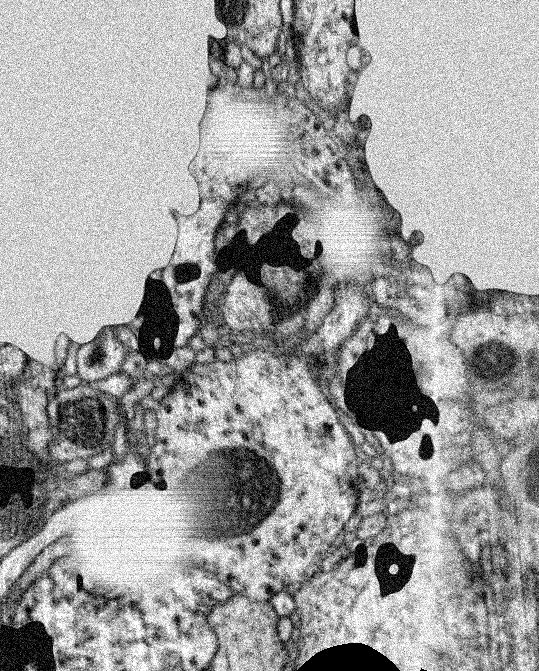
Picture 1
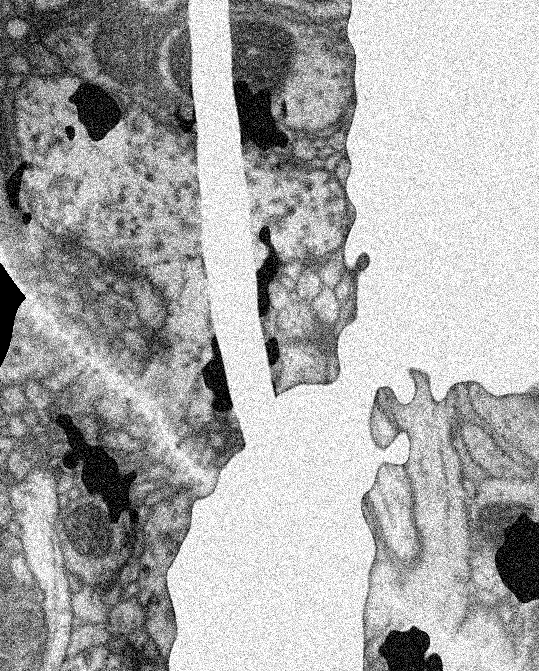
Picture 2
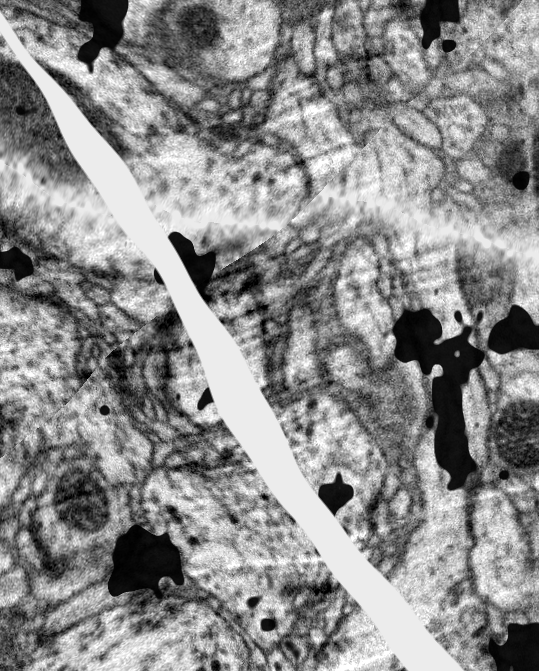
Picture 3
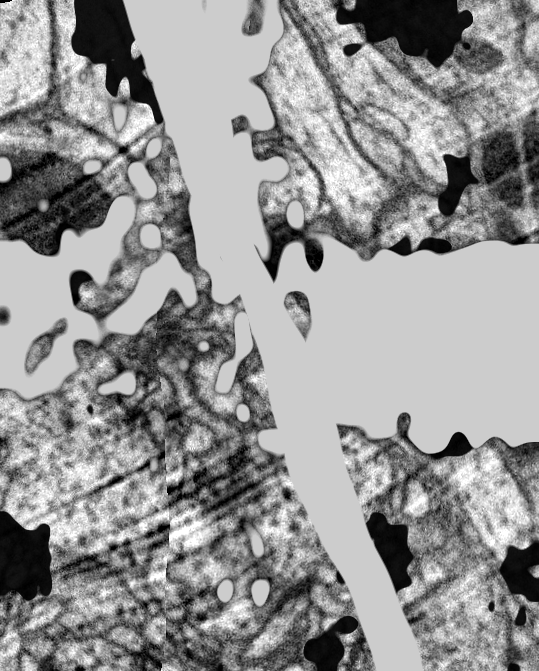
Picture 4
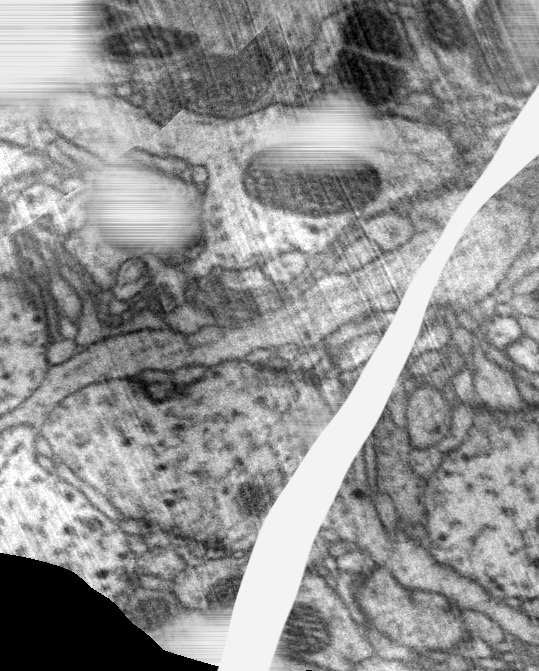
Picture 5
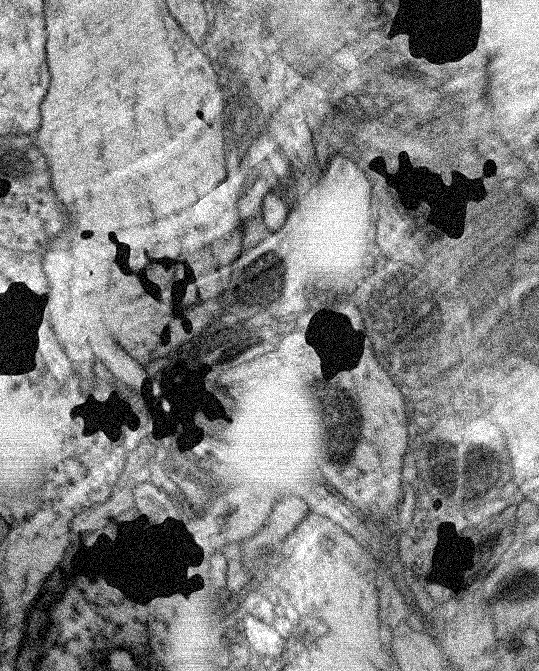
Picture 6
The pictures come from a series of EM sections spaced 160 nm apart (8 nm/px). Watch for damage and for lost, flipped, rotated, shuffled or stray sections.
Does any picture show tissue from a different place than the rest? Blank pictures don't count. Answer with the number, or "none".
none

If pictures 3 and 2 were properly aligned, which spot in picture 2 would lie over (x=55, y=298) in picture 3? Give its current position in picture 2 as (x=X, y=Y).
(x=94, y=300)

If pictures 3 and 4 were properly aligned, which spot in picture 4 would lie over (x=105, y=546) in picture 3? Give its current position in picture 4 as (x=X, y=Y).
(x=96, y=602)

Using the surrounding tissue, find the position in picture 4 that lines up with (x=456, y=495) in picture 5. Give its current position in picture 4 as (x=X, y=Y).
(x=128, y=661)

